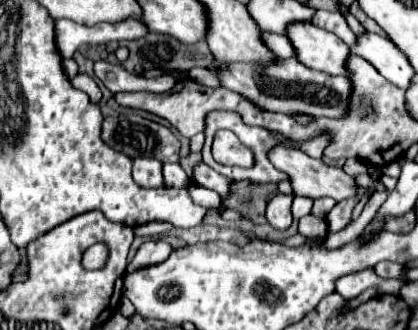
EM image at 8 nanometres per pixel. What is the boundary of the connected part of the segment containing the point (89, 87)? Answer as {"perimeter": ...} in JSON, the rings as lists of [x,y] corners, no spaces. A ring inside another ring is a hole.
{"perimeter":[[[77,74],[75,78],[71,78],[71,84],[73,84],[77,90],[83,90],[83,92],[91,98],[91,102],[99,104],[99,100],[101,100],[101,90],[99,90],[99,86],[95,84],[95,80],[93,80],[91,76],[87,76],[87,74]]]}

